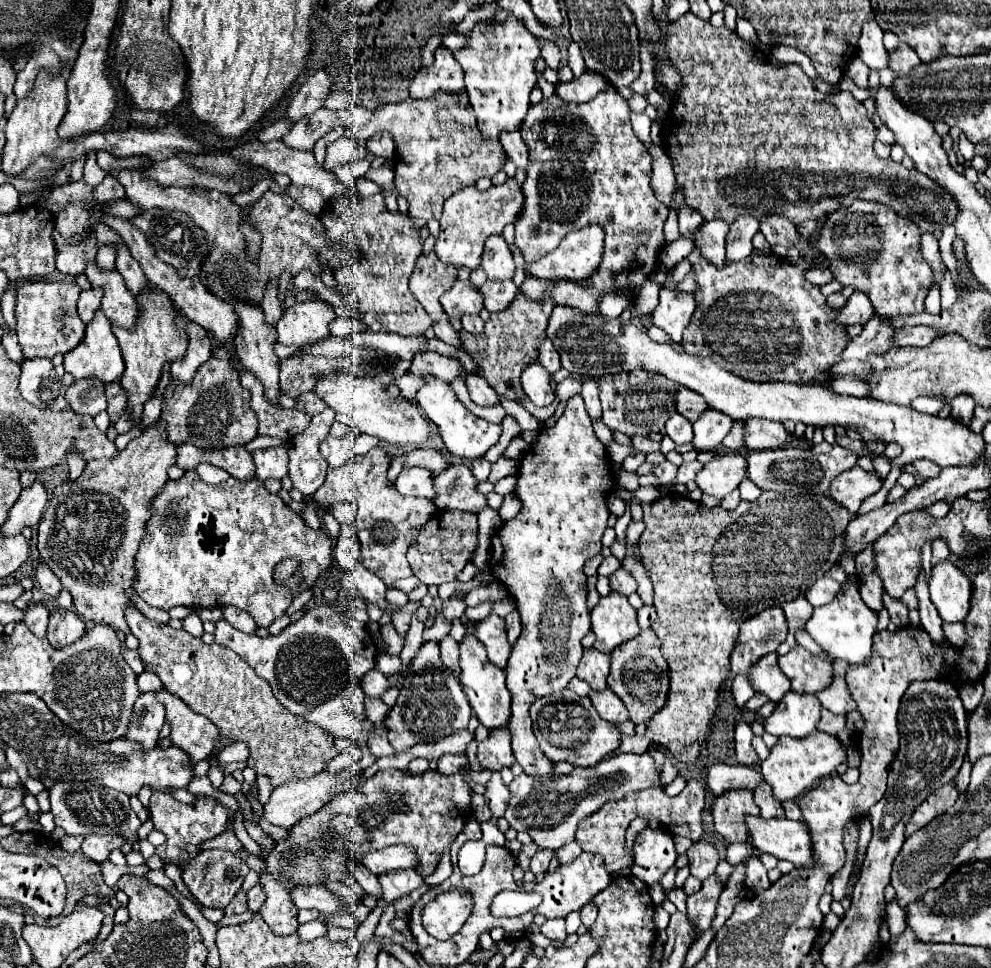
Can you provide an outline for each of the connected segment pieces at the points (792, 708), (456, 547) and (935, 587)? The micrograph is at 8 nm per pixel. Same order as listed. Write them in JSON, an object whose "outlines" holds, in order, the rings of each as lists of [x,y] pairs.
{"outlines":[[[[789,691],[773,715],[765,719],[765,731],[775,737],[805,737],[817,729],[819,717],[821,703],[817,695],[797,695],[795,691]]],[[[443,511],[437,513],[417,537],[417,543],[409,549],[407,559],[413,575],[425,585],[441,585],[455,581],[459,571],[469,563],[477,547],[477,515],[465,511]]],[[[951,561],[933,567],[929,593],[935,609],[939,611],[939,617],[945,623],[961,623],[967,617],[971,583]]]]}

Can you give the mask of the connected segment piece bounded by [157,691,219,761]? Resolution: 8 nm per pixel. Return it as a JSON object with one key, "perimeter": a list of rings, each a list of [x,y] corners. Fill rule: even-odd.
{"perimeter":[[[157,691],[157,699],[167,707],[167,721],[171,725],[171,743],[189,751],[193,759],[203,761],[211,755],[217,741],[217,727],[197,713],[193,713],[181,699],[169,691]]]}

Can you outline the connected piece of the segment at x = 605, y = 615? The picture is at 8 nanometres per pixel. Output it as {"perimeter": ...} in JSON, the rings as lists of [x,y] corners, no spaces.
{"perimeter":[[[611,591],[607,597],[601,597],[591,611],[591,631],[595,633],[593,647],[611,653],[617,645],[633,639],[641,631],[635,613],[637,611],[621,593]]]}

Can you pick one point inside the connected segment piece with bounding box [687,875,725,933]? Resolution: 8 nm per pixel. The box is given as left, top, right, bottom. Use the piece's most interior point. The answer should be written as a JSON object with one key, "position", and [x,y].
{"position":[701,906]}

